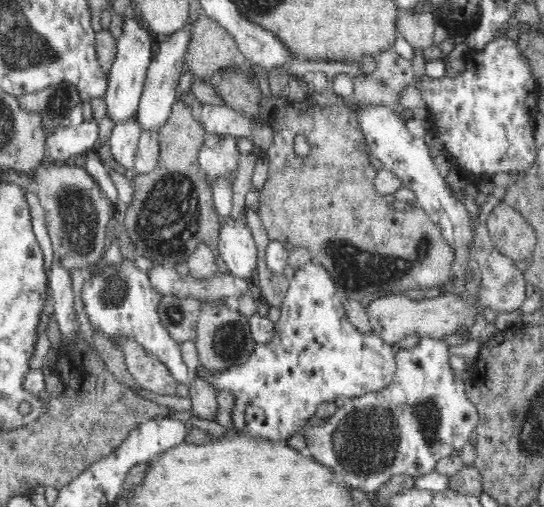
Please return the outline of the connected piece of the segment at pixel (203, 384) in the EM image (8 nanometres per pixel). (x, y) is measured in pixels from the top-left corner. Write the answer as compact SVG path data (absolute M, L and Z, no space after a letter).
M192 377L190 382L190 398L192 406L187 411L177 411L172 418L190 421L194 417L216 421L219 410L217 393L204 379Z

